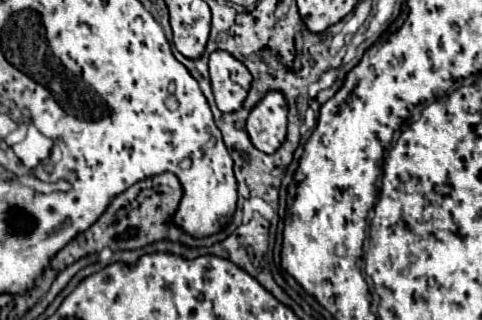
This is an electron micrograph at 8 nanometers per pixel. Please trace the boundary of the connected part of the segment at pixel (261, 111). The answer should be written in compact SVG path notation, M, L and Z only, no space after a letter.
M268 90L246 120L250 142L266 154L276 152L286 138L286 116L288 104L284 94L280 90Z

